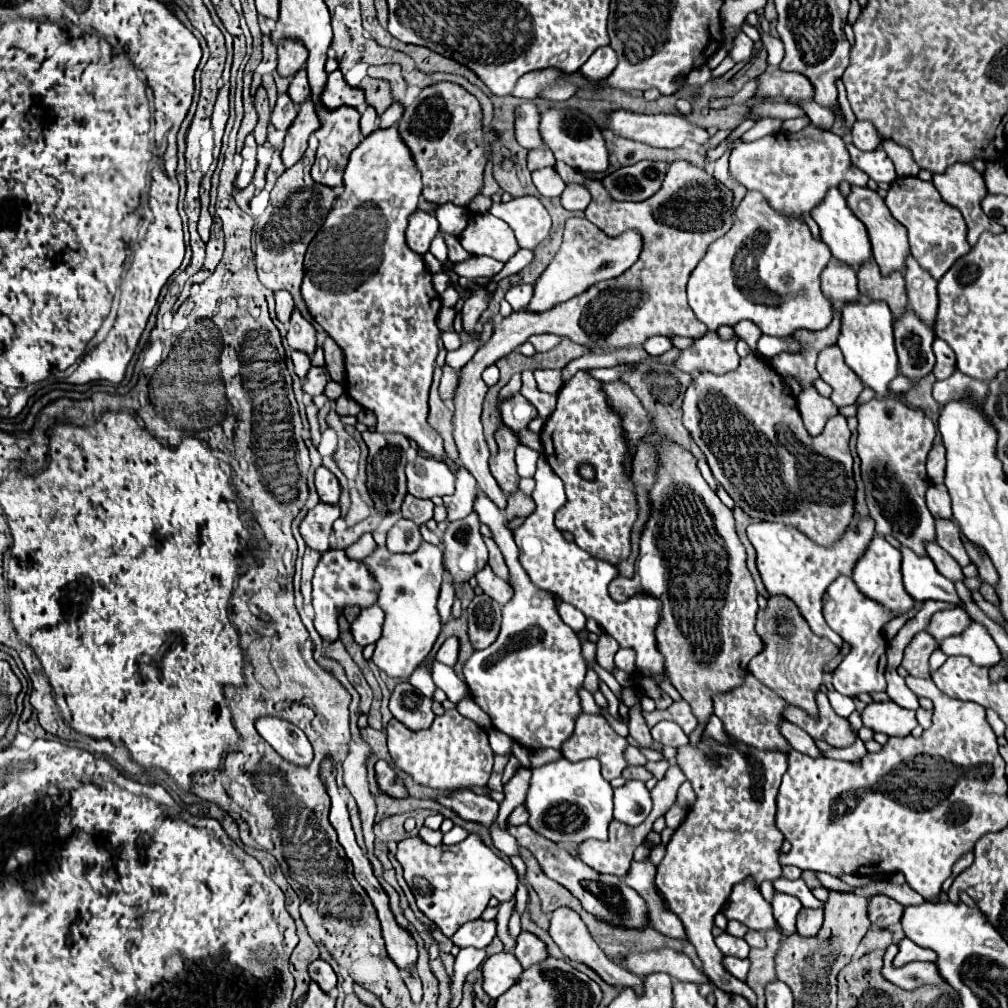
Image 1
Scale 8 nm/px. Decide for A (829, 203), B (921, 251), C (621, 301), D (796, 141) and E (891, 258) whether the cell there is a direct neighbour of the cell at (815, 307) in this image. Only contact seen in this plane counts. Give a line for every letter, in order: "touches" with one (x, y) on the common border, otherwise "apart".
A: touches (827, 247)
B: apart
C: touches (693, 270)
D: touches (775, 209)
E: apart

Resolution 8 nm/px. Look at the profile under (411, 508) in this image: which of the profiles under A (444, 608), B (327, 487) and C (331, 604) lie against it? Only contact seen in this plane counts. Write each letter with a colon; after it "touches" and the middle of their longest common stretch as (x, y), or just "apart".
A: apart
B: apart
C: apart

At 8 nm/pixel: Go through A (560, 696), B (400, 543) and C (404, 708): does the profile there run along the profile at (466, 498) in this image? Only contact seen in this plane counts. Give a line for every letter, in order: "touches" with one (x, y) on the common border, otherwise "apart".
A: touches (475, 500)
B: apart
C: apart

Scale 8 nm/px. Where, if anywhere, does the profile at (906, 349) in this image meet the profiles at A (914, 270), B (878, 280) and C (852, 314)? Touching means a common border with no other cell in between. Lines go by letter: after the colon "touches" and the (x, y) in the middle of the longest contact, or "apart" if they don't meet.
A: touches (920, 319)
B: touches (904, 314)
C: touches (895, 345)

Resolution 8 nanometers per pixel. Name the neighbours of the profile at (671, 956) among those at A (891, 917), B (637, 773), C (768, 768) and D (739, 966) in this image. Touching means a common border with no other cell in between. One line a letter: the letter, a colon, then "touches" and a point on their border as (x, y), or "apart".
A: apart
B: apart
C: touches (706, 975)
D: apart

